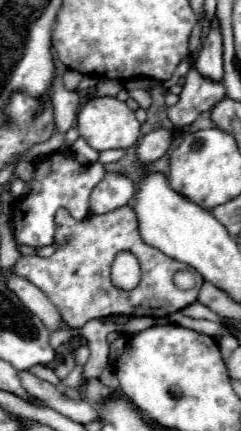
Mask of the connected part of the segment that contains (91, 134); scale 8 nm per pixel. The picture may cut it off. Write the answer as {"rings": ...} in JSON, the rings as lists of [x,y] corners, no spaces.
{"rings":[[[105,96],[105,98],[93,98],[87,104],[81,106],[79,110],[79,134],[81,138],[87,140],[87,144],[91,148],[95,148],[97,152],[101,150],[115,150],[115,148],[129,148],[135,146],[141,134],[141,124],[135,118],[135,112],[121,100]]]}

